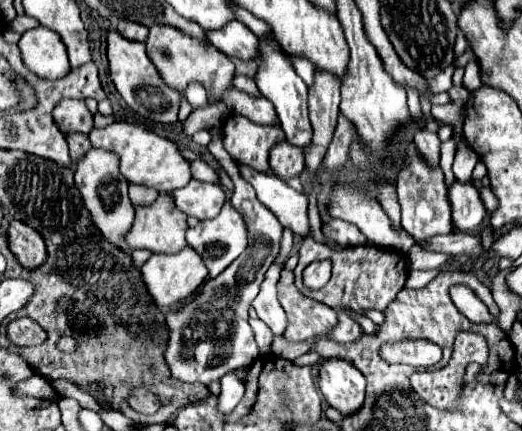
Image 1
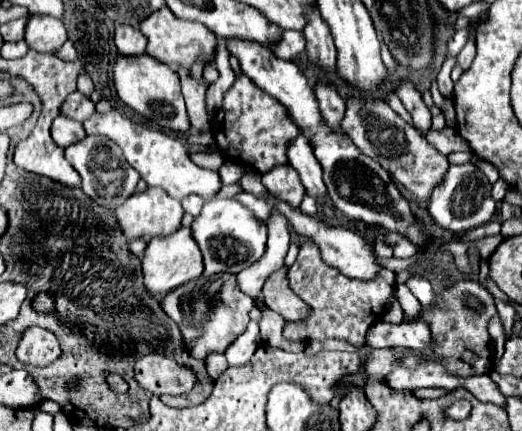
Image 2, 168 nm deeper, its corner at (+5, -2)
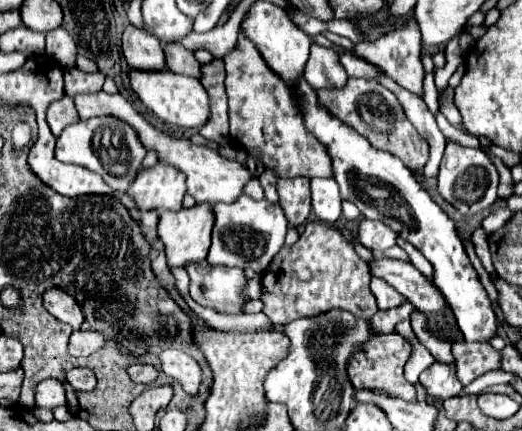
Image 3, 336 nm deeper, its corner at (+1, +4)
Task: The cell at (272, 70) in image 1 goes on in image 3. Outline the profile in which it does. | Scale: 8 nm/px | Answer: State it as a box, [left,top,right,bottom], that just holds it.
[311,177,341,223]

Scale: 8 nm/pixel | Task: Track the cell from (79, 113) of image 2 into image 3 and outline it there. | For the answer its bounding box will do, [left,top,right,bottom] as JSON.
[65,67,105,97]

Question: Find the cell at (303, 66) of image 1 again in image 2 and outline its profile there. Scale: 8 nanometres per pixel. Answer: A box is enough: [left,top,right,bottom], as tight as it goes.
[273,31,307,59]

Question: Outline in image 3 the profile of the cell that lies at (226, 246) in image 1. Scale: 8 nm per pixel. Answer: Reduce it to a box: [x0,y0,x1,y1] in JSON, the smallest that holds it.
[207,195,287,275]

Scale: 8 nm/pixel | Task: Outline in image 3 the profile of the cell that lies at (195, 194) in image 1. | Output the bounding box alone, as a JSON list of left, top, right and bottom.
[243,177,264,199]

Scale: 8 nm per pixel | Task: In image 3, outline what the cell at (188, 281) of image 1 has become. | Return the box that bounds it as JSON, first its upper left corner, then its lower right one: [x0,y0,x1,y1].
[157,203,213,269]

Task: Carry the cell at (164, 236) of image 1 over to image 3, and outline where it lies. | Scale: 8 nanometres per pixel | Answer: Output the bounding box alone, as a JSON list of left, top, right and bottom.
[127,163,185,211]

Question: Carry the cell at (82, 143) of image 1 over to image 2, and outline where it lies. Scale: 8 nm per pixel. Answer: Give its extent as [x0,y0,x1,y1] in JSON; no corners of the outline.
[51,115,85,147]

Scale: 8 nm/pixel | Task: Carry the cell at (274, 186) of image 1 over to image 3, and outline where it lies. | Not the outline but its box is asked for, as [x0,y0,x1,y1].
[369,257,445,311]

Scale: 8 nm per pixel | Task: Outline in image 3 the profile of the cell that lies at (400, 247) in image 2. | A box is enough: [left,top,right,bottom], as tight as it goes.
[357,219,397,253]

